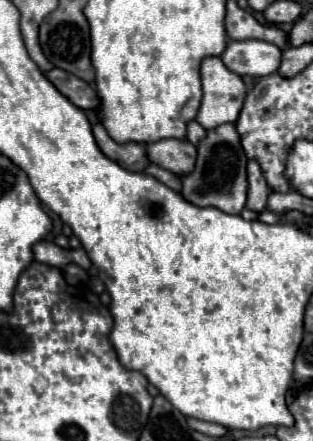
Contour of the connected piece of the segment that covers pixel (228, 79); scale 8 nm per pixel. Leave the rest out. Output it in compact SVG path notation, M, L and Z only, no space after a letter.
M206 57L200 67L202 75L202 103L196 121L204 127L218 127L236 123L242 109L246 87L240 75L234 75L220 57Z

